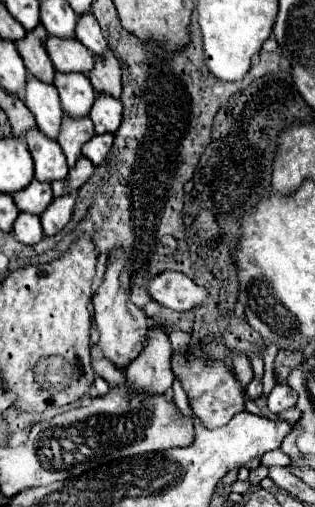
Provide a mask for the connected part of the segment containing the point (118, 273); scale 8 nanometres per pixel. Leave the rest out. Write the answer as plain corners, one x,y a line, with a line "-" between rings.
113,250
109,256
109,264
107,264
103,282
93,296
93,306
95,306
95,326
99,330
97,344
103,348
105,358
109,358
113,364
121,364
121,366
127,366
133,358
139,356
139,352
145,346
147,332
149,332
149,318
129,298
129,292
131,292
129,282
131,282
129,256
123,250
119,250
119,252

